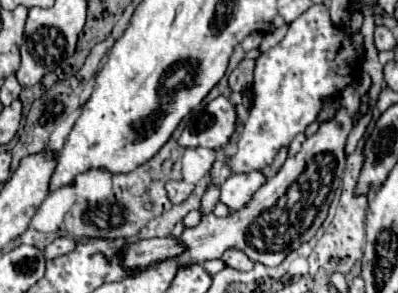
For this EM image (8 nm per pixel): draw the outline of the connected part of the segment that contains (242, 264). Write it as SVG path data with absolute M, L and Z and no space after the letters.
M235 248L227 250L227 252L221 256L221 260L223 260L227 266L237 268L237 270L251 270L251 268L253 268L253 262L251 262L241 250L235 250Z

